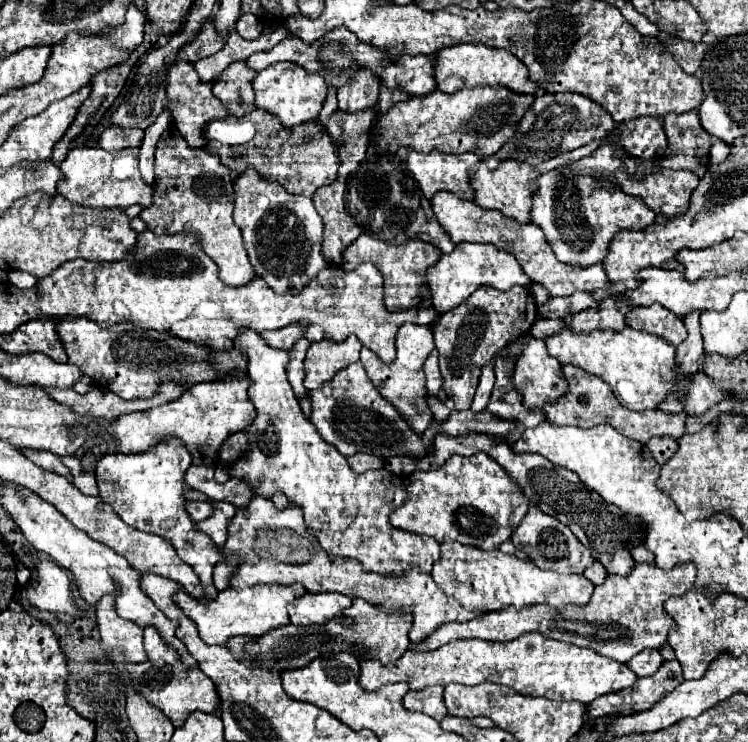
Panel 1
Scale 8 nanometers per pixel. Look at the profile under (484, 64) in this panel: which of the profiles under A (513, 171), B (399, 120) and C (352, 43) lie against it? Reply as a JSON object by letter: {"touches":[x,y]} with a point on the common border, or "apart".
{"A":"apart","B":{"touches":[489,85]},"C":{"touches":[433,71]}}

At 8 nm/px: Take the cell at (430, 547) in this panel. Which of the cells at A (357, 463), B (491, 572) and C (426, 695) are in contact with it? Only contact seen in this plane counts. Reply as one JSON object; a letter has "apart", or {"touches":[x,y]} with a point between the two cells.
{"A":{"touches":[362,471]},"B":{"touches":[434,563]},"C":"apart"}

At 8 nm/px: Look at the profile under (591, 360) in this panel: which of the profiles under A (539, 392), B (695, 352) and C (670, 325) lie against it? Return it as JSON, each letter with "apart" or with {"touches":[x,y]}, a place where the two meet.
{"A":{"touches":[549,353]},"B":{"touches":[676,363]},"C":{"touches":[654,334]}}

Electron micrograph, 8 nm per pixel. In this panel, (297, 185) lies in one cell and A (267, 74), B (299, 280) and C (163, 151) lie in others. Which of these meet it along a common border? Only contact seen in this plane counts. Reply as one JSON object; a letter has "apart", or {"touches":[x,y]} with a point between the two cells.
{"A":{"touches":[286,125]},"B":{"touches":[272,182]},"C":{"touches":[227,167]}}

